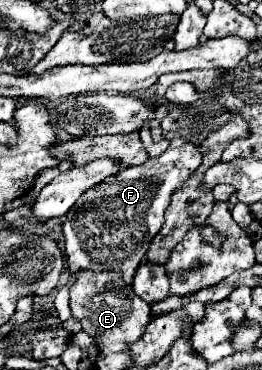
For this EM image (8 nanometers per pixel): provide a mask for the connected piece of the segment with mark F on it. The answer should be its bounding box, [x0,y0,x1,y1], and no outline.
[63,138,203,286]

